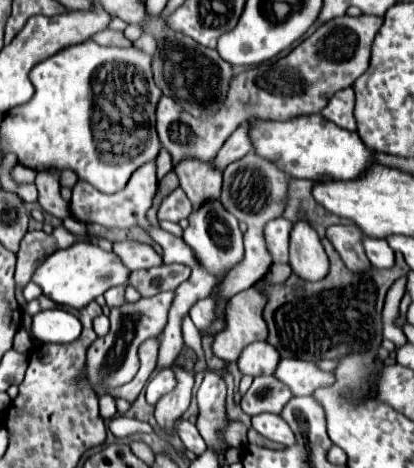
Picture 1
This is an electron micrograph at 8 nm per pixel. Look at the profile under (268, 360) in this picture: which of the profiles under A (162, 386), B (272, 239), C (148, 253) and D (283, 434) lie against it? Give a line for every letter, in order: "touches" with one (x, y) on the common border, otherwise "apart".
A: apart
B: apart
C: apart
D: apart

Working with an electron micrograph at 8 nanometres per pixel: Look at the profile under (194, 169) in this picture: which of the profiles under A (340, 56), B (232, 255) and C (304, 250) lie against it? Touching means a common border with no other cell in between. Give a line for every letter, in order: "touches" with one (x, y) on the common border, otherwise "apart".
A: touches (193, 157)
B: touches (206, 200)
C: apart

